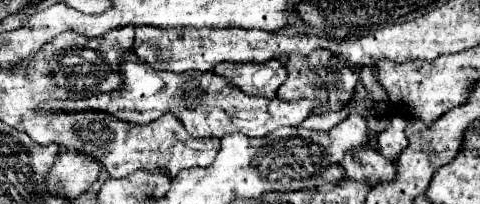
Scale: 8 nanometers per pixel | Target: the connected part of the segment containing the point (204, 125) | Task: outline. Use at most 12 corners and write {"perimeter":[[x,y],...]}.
{"perimeter":[[133,52],[121,88],[41,110],[131,124],[173,114],[195,138],[267,136],[319,100],[247,96],[213,72],[157,72]]}

